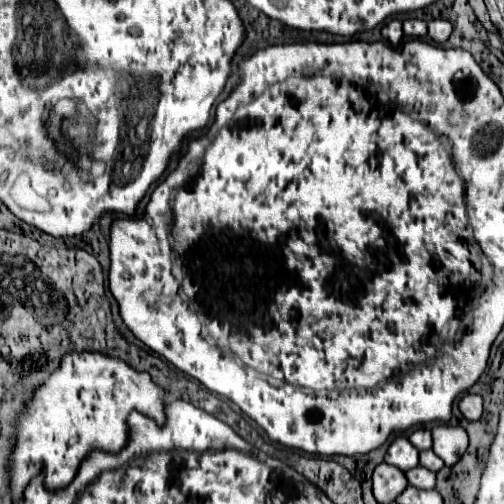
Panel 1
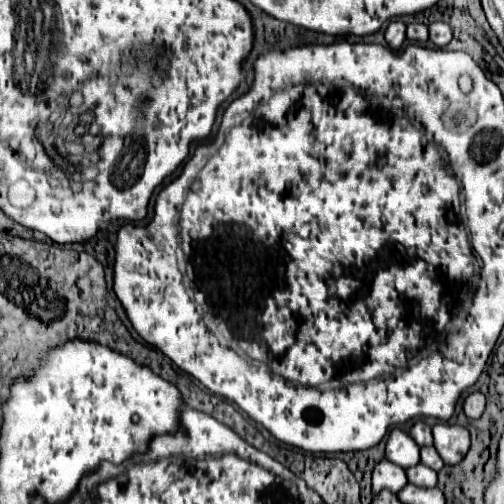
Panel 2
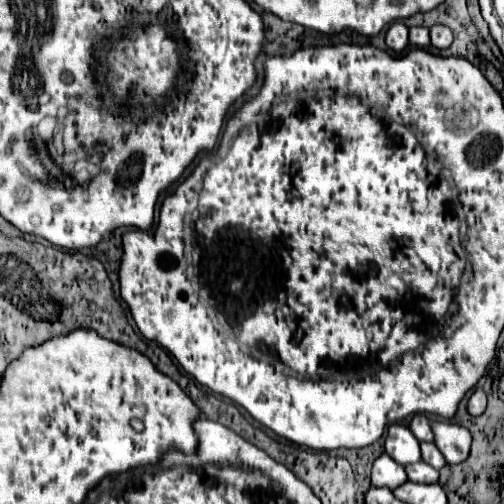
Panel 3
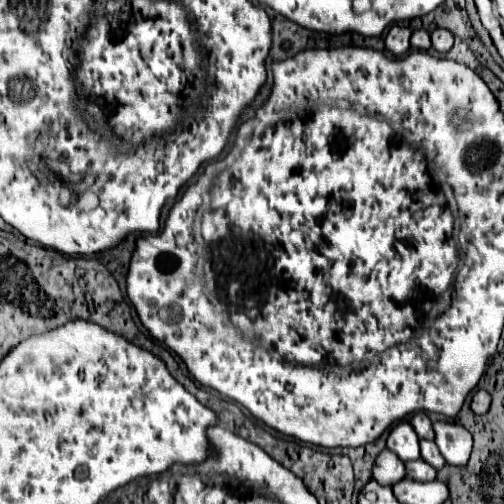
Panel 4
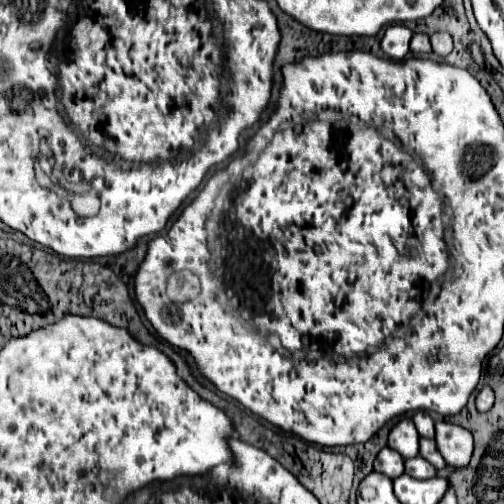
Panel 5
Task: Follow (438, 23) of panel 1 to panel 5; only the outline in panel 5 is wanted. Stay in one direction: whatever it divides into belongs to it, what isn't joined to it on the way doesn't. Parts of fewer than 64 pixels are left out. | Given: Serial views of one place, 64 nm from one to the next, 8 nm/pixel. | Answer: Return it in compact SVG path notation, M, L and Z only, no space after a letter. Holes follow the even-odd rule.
M436 32L430 36L432 42L432 52L436 56L448 56L452 52L452 38L446 32Z

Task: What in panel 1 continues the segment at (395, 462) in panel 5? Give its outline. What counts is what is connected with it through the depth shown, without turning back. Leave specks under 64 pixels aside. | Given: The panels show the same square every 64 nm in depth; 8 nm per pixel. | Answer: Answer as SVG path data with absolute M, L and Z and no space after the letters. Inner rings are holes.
M382 462L374 470L372 486L374 486L374 498L378 502L392 502L408 486L408 480L400 468Z

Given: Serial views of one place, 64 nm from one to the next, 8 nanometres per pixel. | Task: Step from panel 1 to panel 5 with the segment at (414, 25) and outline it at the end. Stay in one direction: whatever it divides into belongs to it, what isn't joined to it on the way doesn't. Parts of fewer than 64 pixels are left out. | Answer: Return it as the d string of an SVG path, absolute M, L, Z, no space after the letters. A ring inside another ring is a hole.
M414 34L412 42L410 42L410 52L412 54L430 54L430 40L428 34Z

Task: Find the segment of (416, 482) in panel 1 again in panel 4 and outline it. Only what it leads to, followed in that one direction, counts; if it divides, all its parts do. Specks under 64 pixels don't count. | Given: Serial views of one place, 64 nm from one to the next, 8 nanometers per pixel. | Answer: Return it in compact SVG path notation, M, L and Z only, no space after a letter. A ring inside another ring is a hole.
M418 458L412 462L406 462L406 476L412 480L418 480L418 482L428 482L428 480L436 478L436 470L428 462Z

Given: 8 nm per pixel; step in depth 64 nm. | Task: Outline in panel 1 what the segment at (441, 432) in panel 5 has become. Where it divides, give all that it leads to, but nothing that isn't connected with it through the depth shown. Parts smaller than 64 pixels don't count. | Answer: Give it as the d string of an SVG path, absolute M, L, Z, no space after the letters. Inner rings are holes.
M438 424L432 428L432 450L444 460L446 466L456 464L468 448L468 434L462 426Z

